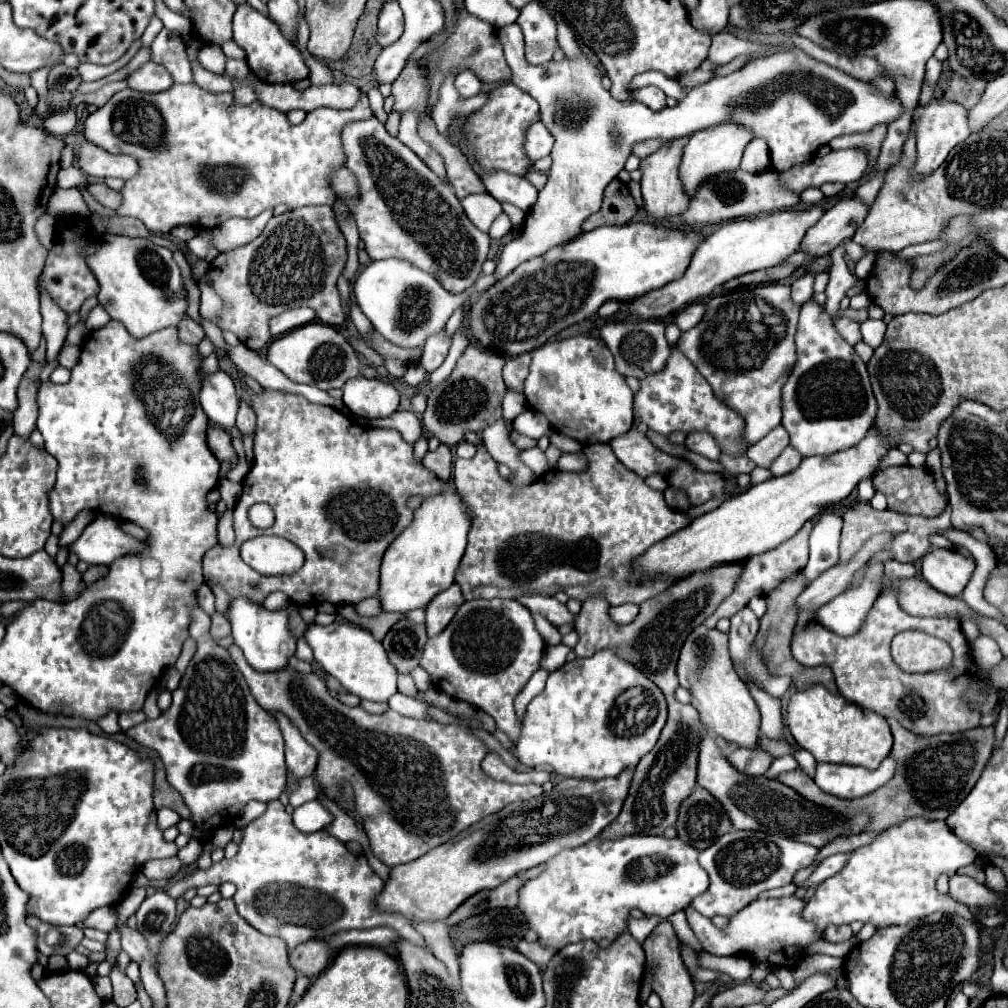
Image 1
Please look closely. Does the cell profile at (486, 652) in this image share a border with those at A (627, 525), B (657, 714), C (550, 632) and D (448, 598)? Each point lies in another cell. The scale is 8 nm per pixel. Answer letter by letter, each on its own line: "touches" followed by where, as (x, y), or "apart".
A: touches (492, 598)
B: touches (520, 731)
C: touches (538, 631)
D: touches (449, 621)

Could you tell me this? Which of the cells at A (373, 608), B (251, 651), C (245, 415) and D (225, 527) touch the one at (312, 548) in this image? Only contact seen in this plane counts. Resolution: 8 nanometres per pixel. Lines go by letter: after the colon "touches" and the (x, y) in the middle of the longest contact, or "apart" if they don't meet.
A: touches (364, 599)
B: touches (249, 598)
C: touches (255, 416)
D: touches (233, 532)

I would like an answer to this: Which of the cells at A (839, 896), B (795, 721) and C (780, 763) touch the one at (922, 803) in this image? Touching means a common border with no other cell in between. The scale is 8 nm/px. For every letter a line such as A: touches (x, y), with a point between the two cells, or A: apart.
A: touches (914, 818)
B: touches (891, 733)
C: touches (786, 771)

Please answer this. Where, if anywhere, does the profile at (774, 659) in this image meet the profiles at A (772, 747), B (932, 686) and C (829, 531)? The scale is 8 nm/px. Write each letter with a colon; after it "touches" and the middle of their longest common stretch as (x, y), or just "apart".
A: apart
B: touches (811, 666)
C: touches (803, 578)

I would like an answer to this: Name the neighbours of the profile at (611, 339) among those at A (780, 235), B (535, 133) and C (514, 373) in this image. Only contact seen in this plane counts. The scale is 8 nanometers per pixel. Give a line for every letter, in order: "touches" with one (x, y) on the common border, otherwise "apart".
A: touches (646, 319)
B: apart
C: apart

